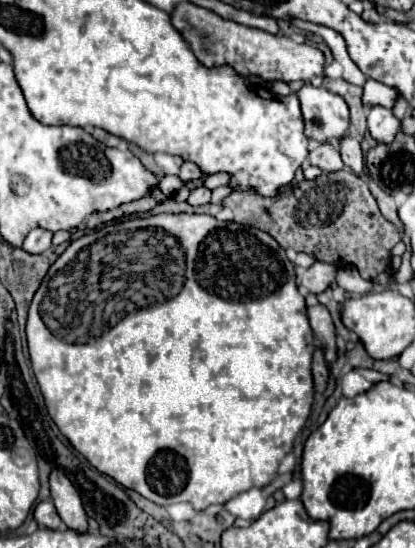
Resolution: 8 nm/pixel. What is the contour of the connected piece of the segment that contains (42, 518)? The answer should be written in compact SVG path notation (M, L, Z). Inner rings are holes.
M39 502L33 514L35 514L35 520L39 526L47 526L49 530L61 528L61 518L59 518L53 502Z

